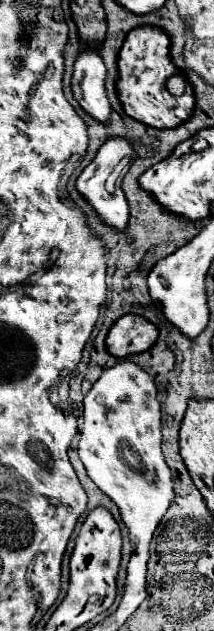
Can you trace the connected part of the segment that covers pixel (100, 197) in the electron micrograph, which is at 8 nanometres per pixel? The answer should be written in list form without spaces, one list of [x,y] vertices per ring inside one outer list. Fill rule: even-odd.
[[[109,137],[109,139],[99,147],[95,159],[83,169],[83,173],[81,173],[79,179],[77,179],[77,191],[95,207],[95,211],[99,213],[99,217],[101,217],[107,225],[111,225],[111,227],[115,227],[115,229],[119,229],[119,231],[125,229],[127,219],[129,219],[129,207],[127,207],[125,193],[123,193],[123,189],[121,189],[121,181],[123,181],[123,177],[127,175],[127,171],[129,171],[131,163],[135,161],[135,157],[137,157],[137,153],[133,151],[133,143],[129,143],[125,137]],[[119,163],[125,163],[125,167],[123,167],[123,171],[121,171],[121,177],[117,179],[115,193],[109,193],[109,191],[105,189],[105,181],[107,181],[107,177],[113,173],[113,169],[115,169]]]

